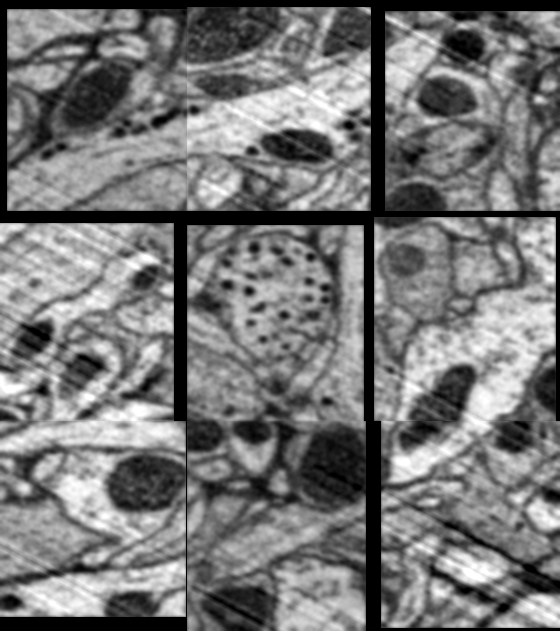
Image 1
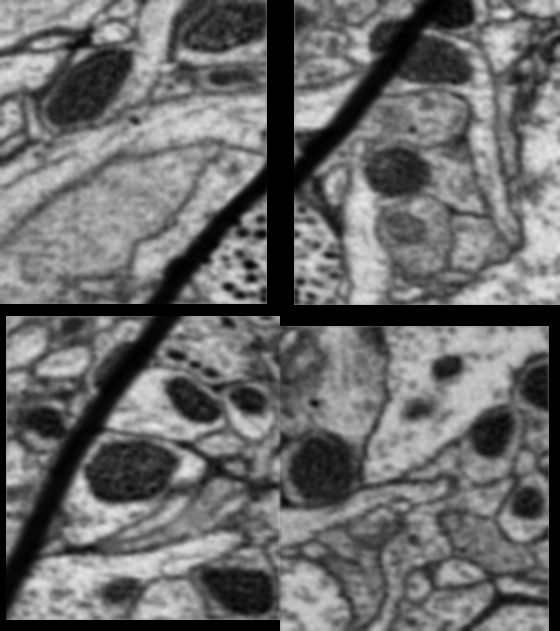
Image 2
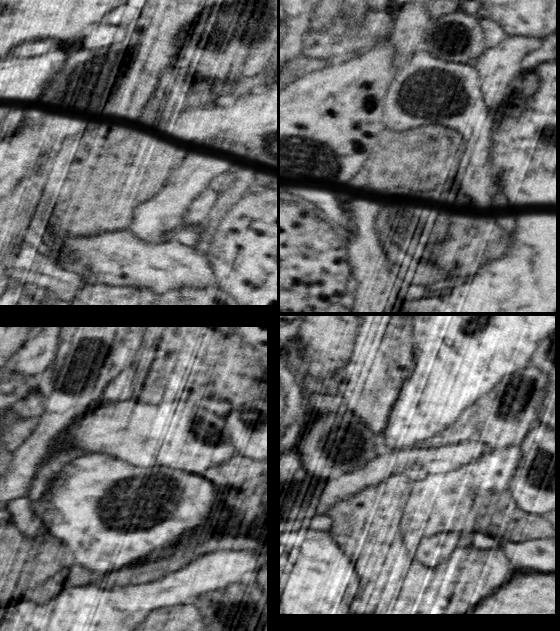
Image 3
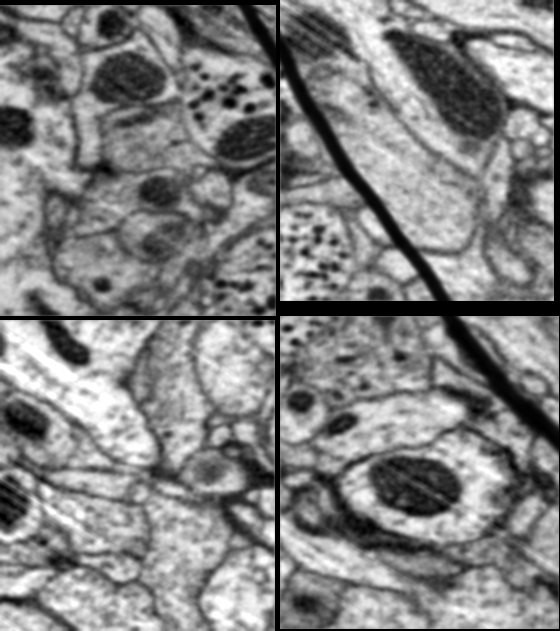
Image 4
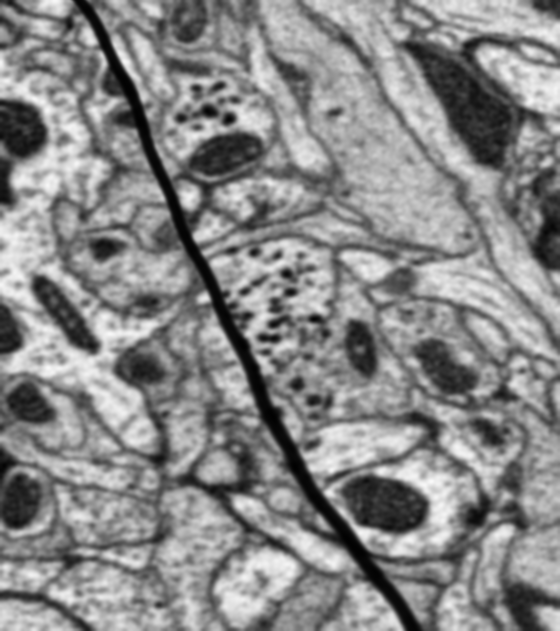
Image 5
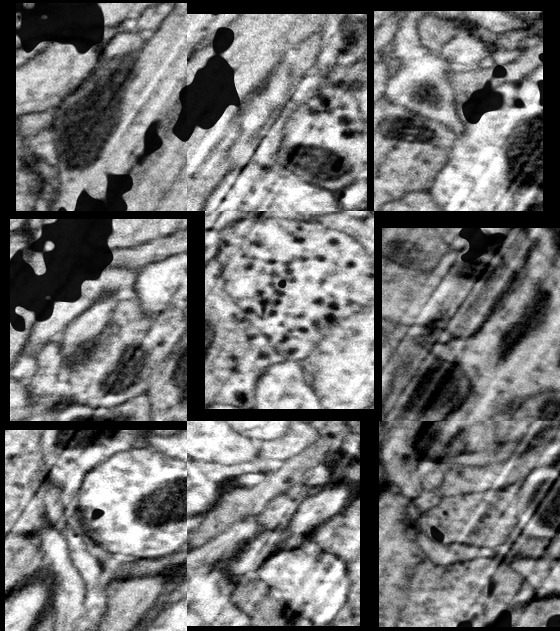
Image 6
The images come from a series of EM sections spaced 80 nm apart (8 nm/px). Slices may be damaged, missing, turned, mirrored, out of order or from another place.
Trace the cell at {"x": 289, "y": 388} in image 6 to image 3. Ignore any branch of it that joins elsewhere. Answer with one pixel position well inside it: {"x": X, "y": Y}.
{"x": 252, "y": 426}

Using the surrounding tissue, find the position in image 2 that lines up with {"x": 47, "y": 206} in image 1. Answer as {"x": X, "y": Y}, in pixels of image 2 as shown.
{"x": 44, "y": 197}

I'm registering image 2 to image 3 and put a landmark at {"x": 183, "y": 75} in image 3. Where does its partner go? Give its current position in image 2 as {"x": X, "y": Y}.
{"x": 188, "y": 69}

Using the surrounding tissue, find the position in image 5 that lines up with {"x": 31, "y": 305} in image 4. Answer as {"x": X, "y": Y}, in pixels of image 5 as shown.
{"x": 43, "y": 297}

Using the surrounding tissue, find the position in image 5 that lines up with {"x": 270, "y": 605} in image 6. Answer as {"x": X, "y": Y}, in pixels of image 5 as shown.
{"x": 288, "y": 603}

